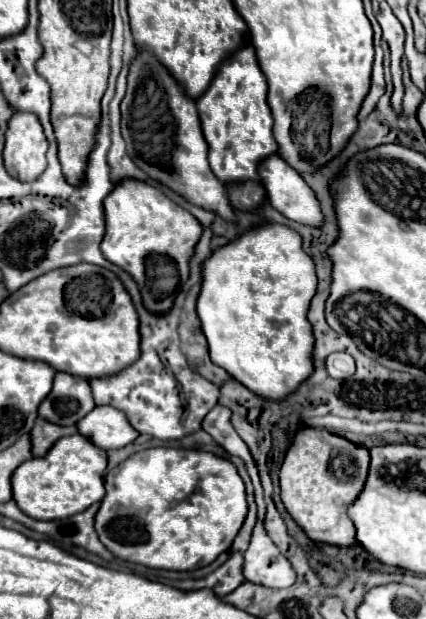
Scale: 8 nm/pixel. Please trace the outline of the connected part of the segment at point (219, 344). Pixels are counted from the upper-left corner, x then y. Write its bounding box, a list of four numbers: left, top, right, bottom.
[198,225,318,403]

